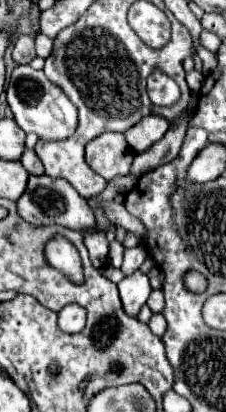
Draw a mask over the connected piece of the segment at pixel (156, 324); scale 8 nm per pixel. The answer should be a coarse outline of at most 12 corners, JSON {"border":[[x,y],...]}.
{"border":[[154,313],[148,327],[162,337],[167,322],[162,313]]}

